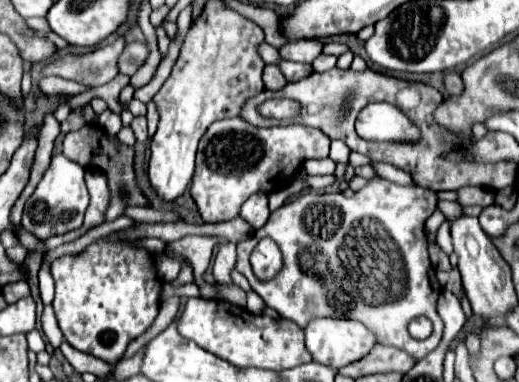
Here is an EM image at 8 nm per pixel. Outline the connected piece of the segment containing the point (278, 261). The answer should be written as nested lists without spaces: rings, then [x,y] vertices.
[[[264,238],[251,253],[250,264],[260,280],[270,280],[282,268],[282,254],[270,238]]]

